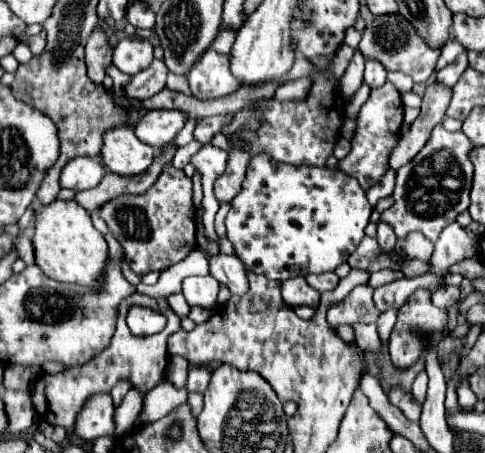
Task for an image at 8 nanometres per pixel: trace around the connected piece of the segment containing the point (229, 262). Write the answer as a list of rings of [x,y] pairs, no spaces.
[[[226,254],[210,256],[210,274],[220,284],[226,284],[228,290],[236,296],[244,296],[248,292],[246,268],[236,256],[226,256]]]

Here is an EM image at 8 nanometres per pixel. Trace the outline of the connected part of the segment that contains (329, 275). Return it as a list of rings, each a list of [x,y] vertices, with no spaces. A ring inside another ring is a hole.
[[[324,272],[324,274],[312,274],[312,276],[306,276],[308,284],[318,290],[318,292],[330,292],[338,286],[338,276],[334,272]]]

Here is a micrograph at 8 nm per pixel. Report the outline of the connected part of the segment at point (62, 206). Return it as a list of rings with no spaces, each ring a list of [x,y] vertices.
[[[54,200],[46,206],[32,204],[34,208],[34,258],[36,266],[52,280],[80,284],[80,286],[96,286],[98,276],[102,276],[106,266],[106,240],[94,228],[90,220],[90,212],[82,208],[76,200]]]

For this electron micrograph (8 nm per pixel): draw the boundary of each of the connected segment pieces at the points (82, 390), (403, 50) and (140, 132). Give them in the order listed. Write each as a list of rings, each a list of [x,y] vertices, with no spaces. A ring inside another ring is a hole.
[[[135,292],[130,298],[123,300],[118,307],[118,317],[116,332],[112,336],[110,346],[106,348],[106,352],[100,352],[98,356],[94,356],[94,360],[86,362],[84,366],[72,366],[66,368],[64,372],[58,374],[44,374],[36,386],[32,388],[32,400],[36,398],[44,398],[44,420],[50,424],[58,424],[64,426],[68,432],[74,432],[74,420],[78,416],[78,412],[82,410],[82,404],[86,404],[86,400],[92,394],[102,394],[102,392],[110,392],[112,386],[116,382],[127,379],[133,387],[138,388],[142,392],[148,392],[158,384],[158,380],[165,378],[166,367],[168,364],[168,354],[166,354],[166,338],[172,332],[180,330],[180,316],[174,314],[174,310],[170,308],[170,304],[166,300],[156,300],[150,298],[146,294]],[[132,304],[140,304],[140,306],[150,306],[150,308],[160,308],[160,312],[168,318],[168,324],[162,332],[152,334],[152,336],[134,336],[128,326],[126,326],[126,316],[128,308]]]
[[[398,14],[374,16],[374,20],[362,32],[358,50],[366,60],[378,60],[388,72],[404,72],[414,82],[426,82],[432,76],[436,60],[442,52],[442,48],[430,48],[424,44],[422,36],[416,36],[414,28],[410,28],[410,22]]]
[[[150,110],[136,122],[134,132],[144,144],[152,148],[162,148],[176,138],[186,120],[188,116],[180,110]]]

